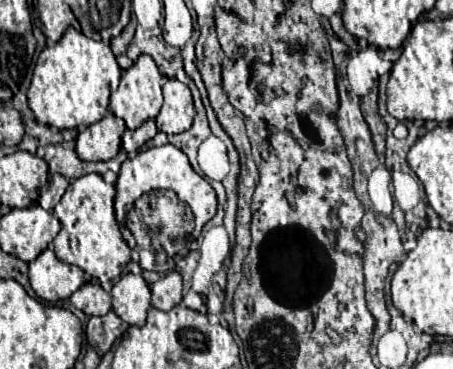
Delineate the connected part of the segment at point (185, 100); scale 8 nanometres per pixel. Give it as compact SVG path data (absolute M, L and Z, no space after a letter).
M169 79L163 85L163 97L165 103L157 115L157 129L167 135L187 131L195 117L189 87L177 79Z

